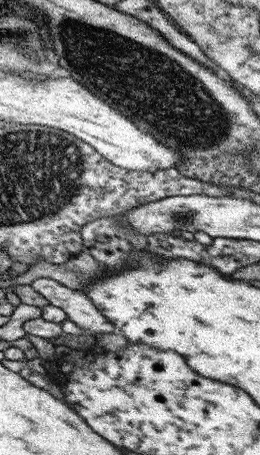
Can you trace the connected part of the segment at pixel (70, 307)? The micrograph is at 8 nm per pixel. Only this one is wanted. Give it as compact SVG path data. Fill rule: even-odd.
M47 277L35 279L30 286L45 297L49 304L63 309L67 317L89 331L89 335L117 332L113 323L103 316L85 292L71 289Z

